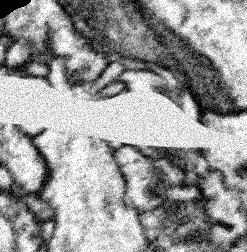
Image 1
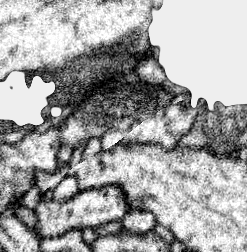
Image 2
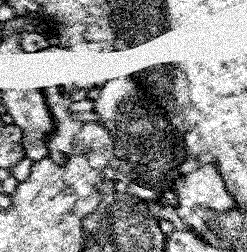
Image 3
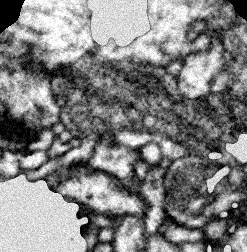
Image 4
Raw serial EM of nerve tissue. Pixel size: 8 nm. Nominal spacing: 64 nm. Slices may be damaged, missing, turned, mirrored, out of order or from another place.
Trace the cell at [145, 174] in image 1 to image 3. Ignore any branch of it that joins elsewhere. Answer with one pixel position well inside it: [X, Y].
[97, 143]

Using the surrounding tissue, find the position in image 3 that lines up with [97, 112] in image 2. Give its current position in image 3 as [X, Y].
[139, 128]

